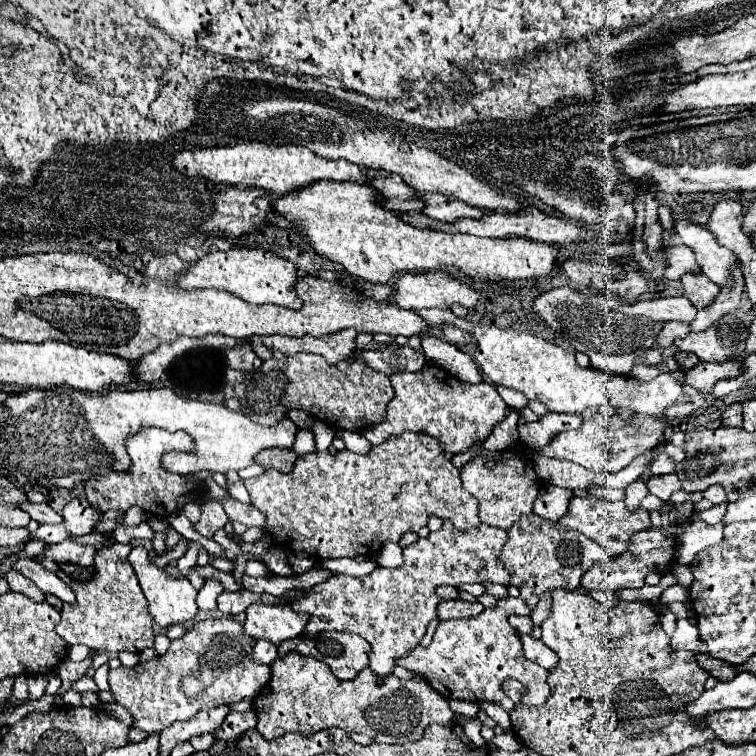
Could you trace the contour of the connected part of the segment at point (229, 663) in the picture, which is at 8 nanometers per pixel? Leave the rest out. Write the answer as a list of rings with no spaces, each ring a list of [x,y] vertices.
[[[210,619],[194,623],[192,629],[172,641],[166,655],[136,667],[118,667],[108,675],[116,703],[124,705],[134,719],[134,727],[146,733],[160,733],[174,721],[190,719],[200,709],[220,703],[252,699],[270,679],[270,667],[250,661],[252,639],[242,631],[242,623],[232,619]]]

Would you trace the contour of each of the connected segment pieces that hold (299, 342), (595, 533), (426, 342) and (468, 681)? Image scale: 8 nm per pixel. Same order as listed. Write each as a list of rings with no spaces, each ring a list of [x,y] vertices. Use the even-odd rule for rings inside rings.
[[[344,329],[336,331],[324,337],[312,337],[312,335],[302,335],[298,339],[294,337],[284,337],[284,335],[270,335],[270,337],[250,337],[248,343],[260,341],[268,349],[276,349],[284,353],[286,357],[296,355],[296,353],[318,353],[322,355],[328,363],[340,363],[354,351],[354,339],[356,339],[354,329]]]
[[[574,495],[570,499],[568,511],[564,517],[560,517],[558,521],[562,527],[570,529],[570,531],[578,531],[582,535],[588,535],[590,539],[598,541],[602,547],[606,547],[610,551],[610,555],[622,555],[622,551],[626,551],[626,547],[630,545],[630,537],[638,531],[646,531],[646,527],[652,527],[650,521],[650,513],[646,509],[634,509],[630,511],[624,501],[620,503],[608,503],[608,501],[598,501],[596,497],[580,497]]]
[[[422,335],[421,346],[426,359],[430,363],[434,363],[436,367],[442,367],[444,371],[454,373],[456,377],[460,377],[466,383],[482,381],[482,375],[474,363],[474,359],[468,353],[464,353],[464,351],[456,349],[454,345],[446,343],[438,337],[432,337],[432,335]]]
[[[504,597],[498,599],[494,607],[486,607],[476,617],[440,621],[432,637],[432,643],[426,649],[418,645],[414,651],[410,651],[406,659],[398,659],[398,665],[410,671],[418,671],[446,699],[464,699],[474,703],[490,701],[510,711],[514,709],[514,703],[502,691],[502,685],[506,679],[516,679],[526,687],[522,701],[528,707],[542,705],[550,695],[550,687],[546,683],[548,671],[544,667],[538,667],[534,661],[528,661],[522,655],[520,637],[508,623],[508,617],[512,613],[530,615],[526,603],[520,597],[518,599]]]

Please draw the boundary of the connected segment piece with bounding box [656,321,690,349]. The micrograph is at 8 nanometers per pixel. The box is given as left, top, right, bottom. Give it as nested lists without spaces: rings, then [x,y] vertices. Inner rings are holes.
[[[674,321],[666,323],[666,325],[664,325],[664,329],[660,331],[660,335],[656,337],[658,347],[662,347],[662,349],[670,347],[670,345],[672,345],[676,339],[686,337],[686,335],[690,333],[688,329],[690,329],[690,327],[688,327],[688,325],[682,325],[682,323],[674,323]]]

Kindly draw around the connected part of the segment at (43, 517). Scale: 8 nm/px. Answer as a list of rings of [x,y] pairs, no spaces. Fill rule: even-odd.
[[[24,503],[20,507],[38,523],[60,523],[60,515],[46,503]]]

